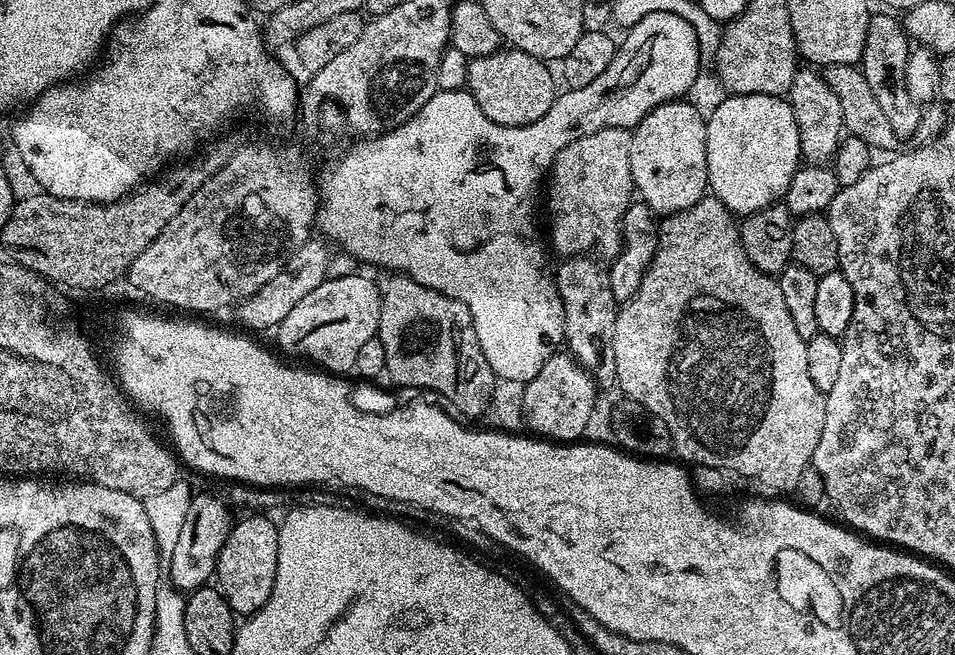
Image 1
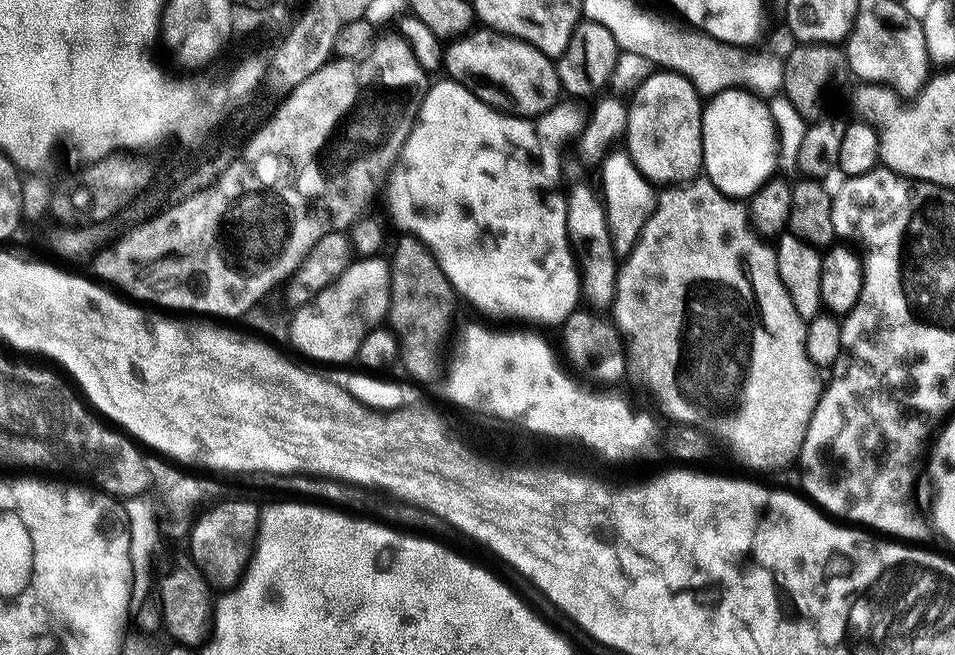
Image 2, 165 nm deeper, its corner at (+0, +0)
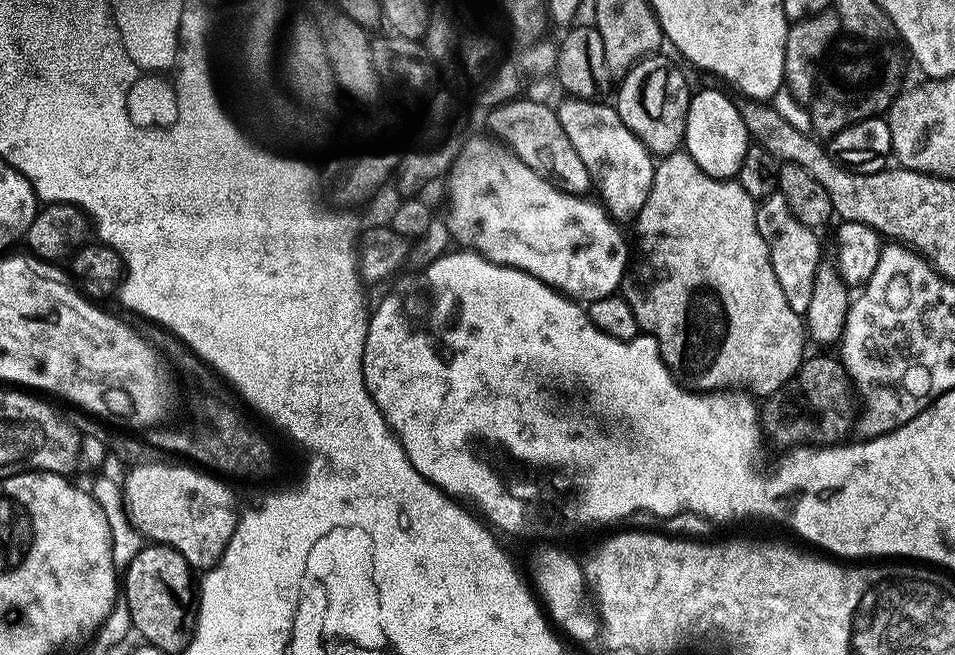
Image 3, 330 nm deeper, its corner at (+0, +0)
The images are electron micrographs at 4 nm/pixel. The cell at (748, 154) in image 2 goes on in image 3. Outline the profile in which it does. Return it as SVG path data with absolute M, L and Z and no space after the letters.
M704 88L697 96L695 93L689 99L683 147L706 174L716 180L733 179L739 173L749 146L750 135L738 104L726 93L719 92L716 88Z

